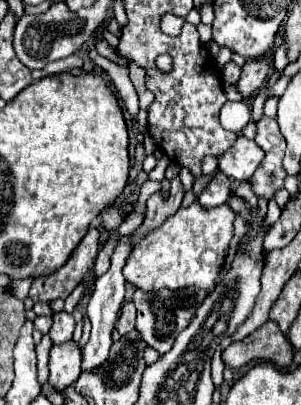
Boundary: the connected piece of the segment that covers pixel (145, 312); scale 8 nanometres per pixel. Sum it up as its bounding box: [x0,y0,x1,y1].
[133,286,207,354]

